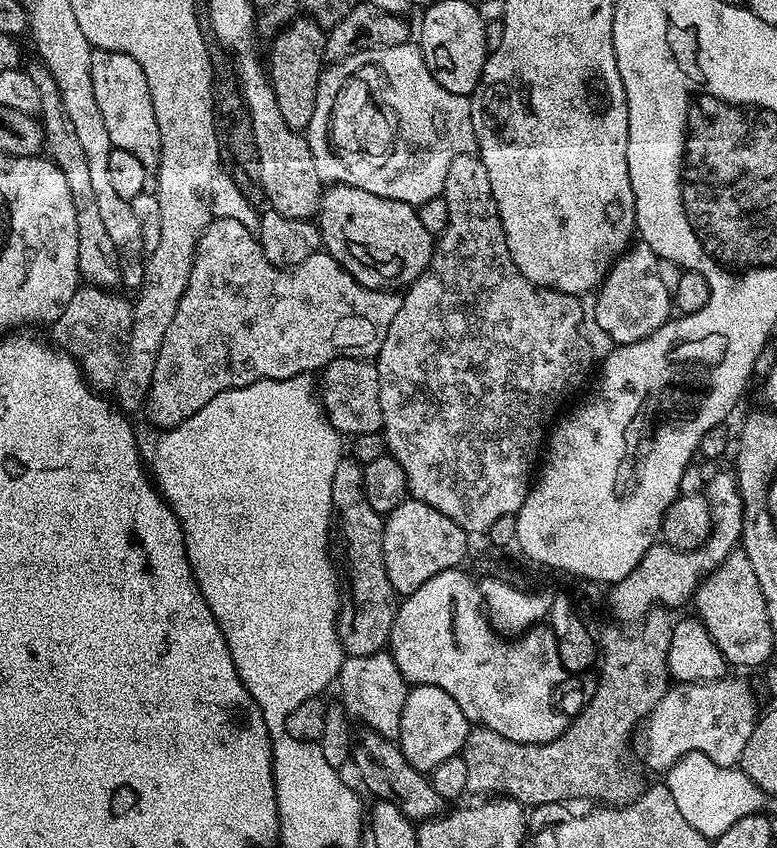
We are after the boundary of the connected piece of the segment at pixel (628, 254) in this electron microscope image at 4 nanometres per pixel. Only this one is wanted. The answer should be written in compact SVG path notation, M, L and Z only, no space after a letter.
M639 241L631 245L612 265L608 276L601 284L596 294L596 308L593 317L595 325L602 331L606 331L617 345L636 344L644 340L654 330L658 330L667 323L672 314L672 293L668 291L666 285L660 278L658 271L659 257L654 254L650 246L644 241Z

